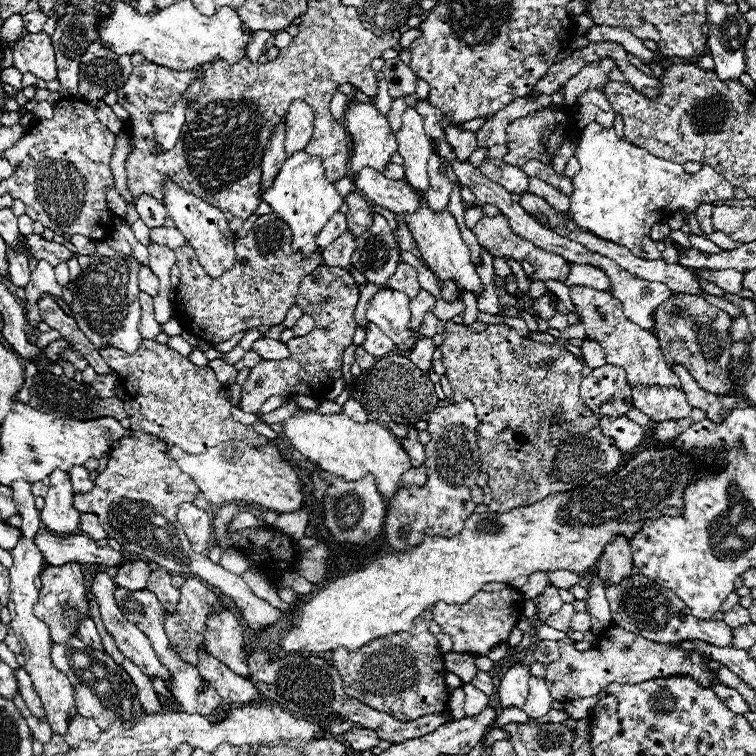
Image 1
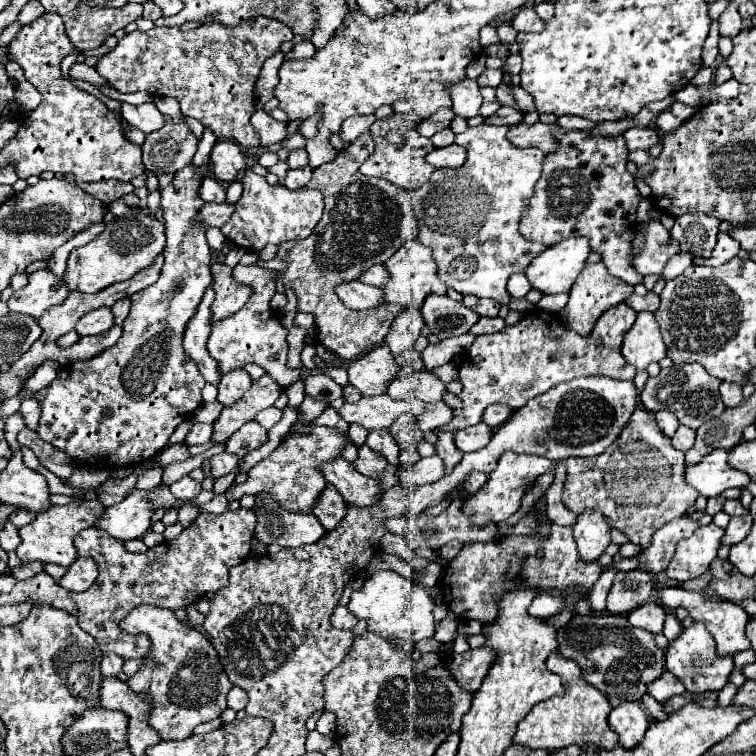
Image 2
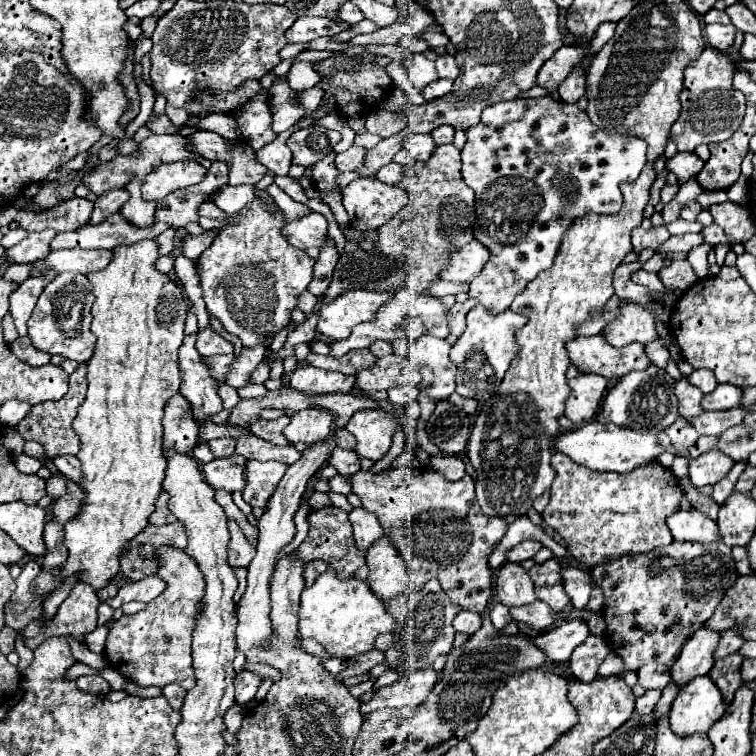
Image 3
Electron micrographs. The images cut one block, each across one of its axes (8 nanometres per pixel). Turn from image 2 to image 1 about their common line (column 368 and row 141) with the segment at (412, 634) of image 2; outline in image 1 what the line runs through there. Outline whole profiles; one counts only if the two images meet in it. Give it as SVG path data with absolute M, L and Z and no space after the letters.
M590 122L582 130L574 156L580 162L580 172L572 178L574 190L570 196L574 222L604 240L626 246L636 256L644 256L640 242L650 234L650 228L662 220L664 212L696 212L702 202L734 198L734 186L712 166L704 166L696 174L686 174L682 164L658 158L634 146L630 140L620 140L614 128L602 128L596 122Z

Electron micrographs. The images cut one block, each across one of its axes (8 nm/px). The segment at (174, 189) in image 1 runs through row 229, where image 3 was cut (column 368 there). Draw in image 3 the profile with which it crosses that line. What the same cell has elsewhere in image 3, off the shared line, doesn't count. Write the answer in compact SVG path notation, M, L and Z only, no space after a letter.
M360 176L344 188L342 204L354 228L372 230L386 224L410 204L410 196L404 188L384 184L378 178Z

